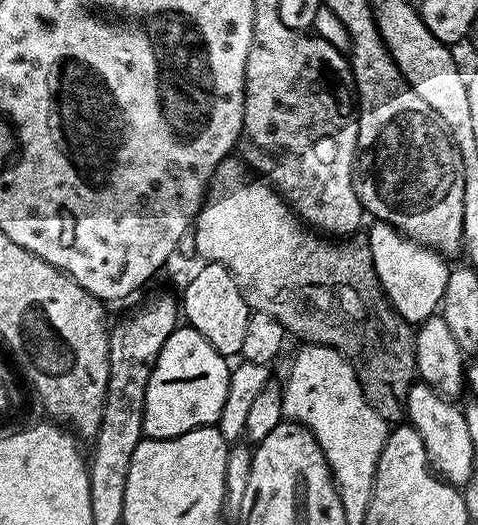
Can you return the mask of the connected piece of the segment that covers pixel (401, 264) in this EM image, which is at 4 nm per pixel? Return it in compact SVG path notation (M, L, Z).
M378 221L372 222L371 232L365 235L367 247L373 253L373 265L377 277L381 281L383 291L387 294L387 299L391 302L391 308L397 312L406 323L420 325L428 318L434 316L440 310L445 293L445 285L449 281L451 267L448 260L440 255L438 251L433 251L429 247L423 247L420 243L414 243L406 235L389 226L387 223Z

